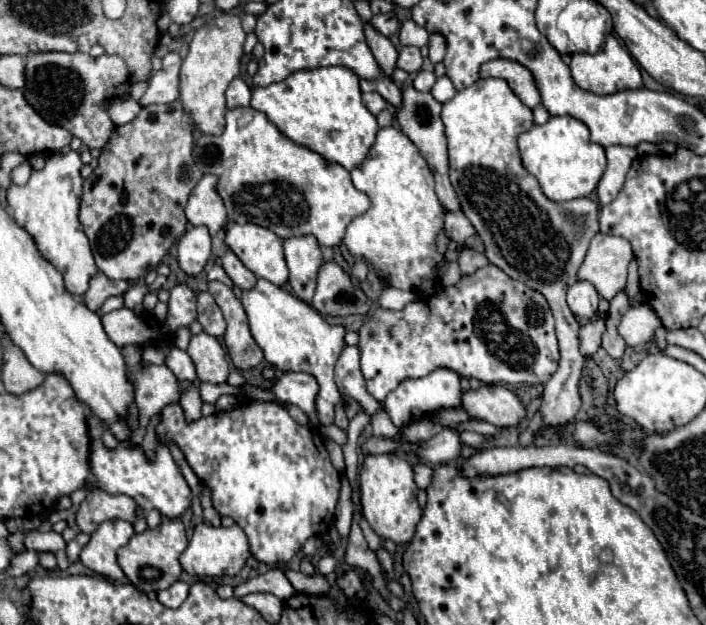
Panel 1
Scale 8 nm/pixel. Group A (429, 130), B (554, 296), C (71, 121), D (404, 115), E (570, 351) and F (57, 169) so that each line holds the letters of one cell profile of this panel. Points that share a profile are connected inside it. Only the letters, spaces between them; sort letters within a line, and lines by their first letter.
A D
B E
C
F

